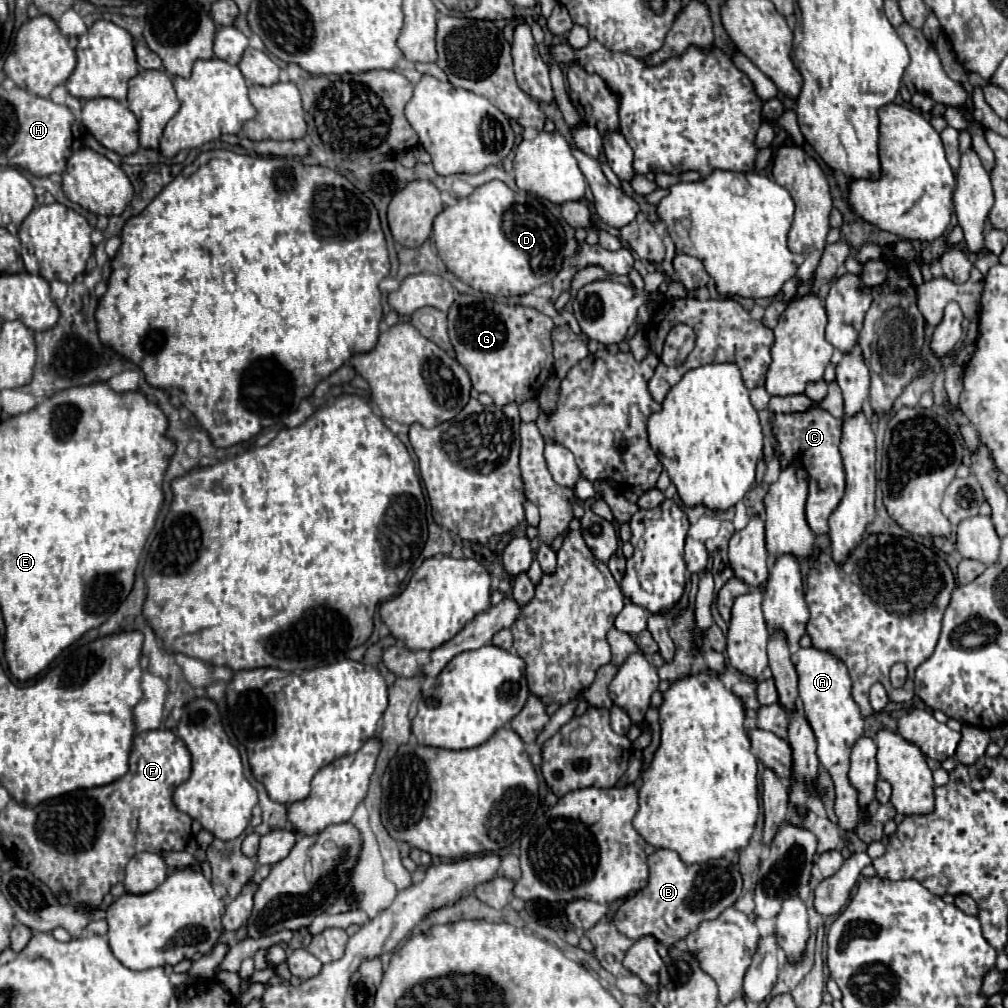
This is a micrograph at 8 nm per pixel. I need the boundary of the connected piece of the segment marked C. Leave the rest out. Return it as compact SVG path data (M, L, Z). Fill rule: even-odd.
M810 409L806 413L792 413L792 415L774 415L774 435L778 439L780 463L792 463L792 459L800 455L808 471L810 491L806 501L806 519L816 535L828 533L830 513L838 507L840 499L844 497L846 473L838 451L840 433L842 433L842 419L832 417L824 409Z

